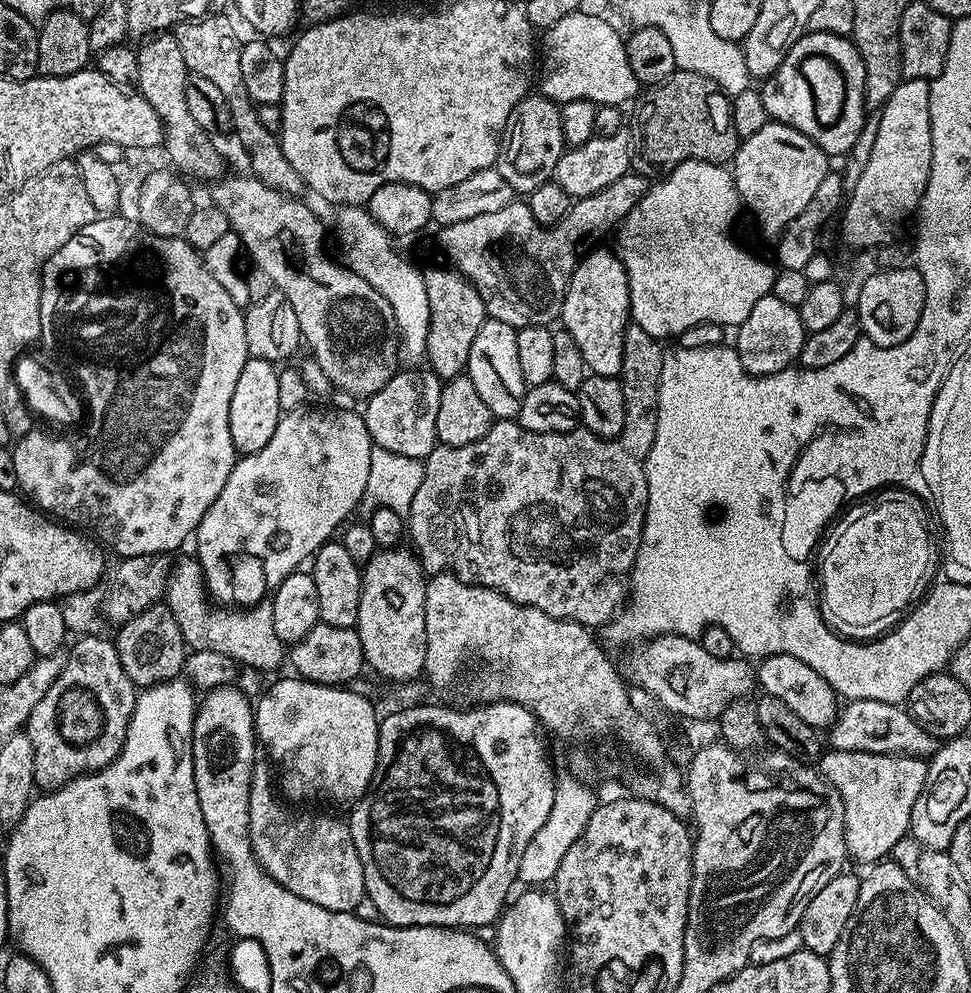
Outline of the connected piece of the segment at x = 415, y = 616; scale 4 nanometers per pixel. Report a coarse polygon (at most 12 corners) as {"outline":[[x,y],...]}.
{"outline":[[408,546],[363,565],[355,629],[388,680],[423,673],[427,585]]}

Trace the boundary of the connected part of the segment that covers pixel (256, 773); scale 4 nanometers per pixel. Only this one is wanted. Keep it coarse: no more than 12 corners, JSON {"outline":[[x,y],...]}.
{"outline":[[252,770],[252,853],[290,894],[335,912],[366,900],[342,819],[275,800]]}

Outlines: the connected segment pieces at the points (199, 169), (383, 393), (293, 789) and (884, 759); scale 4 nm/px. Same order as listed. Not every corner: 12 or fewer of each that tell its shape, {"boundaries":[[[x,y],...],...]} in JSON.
{"boundaries":[[[175,35],[135,49],[140,95],[164,127],[177,173],[215,182],[224,160],[186,106]],[[398,370],[362,415],[373,445],[424,461],[438,447],[443,383]],[[291,678],[254,704],[292,800],[355,805],[380,720],[348,686]],[[825,751],[849,857],[875,865],[909,835],[929,761]]]}

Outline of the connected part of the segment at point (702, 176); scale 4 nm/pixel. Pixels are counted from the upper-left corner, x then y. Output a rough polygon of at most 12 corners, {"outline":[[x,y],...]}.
{"outline":[[687,160],[618,228],[631,323],[739,326],[776,272],[732,237],[725,165]]}

